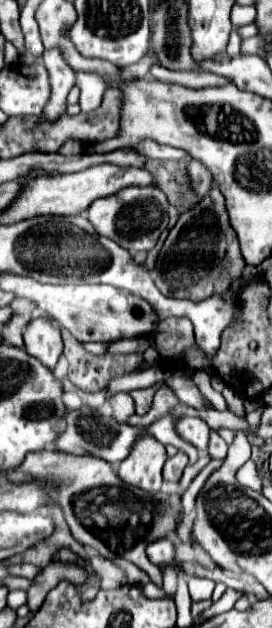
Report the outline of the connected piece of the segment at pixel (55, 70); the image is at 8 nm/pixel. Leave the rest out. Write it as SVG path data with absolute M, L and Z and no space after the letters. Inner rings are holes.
M60 48L46 50L44 64L46 64L46 68L50 72L50 80L52 80L52 96L50 96L50 104L46 104L44 114L54 118L66 110L66 96L68 96L70 88L74 86L74 70L66 62Z

